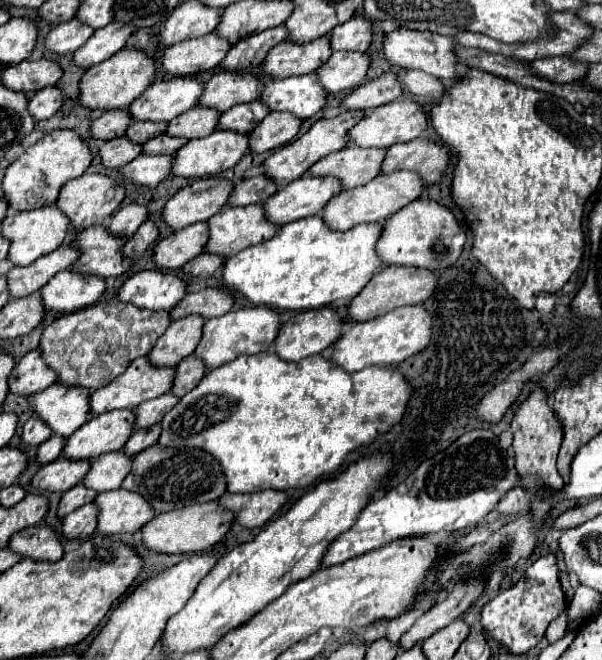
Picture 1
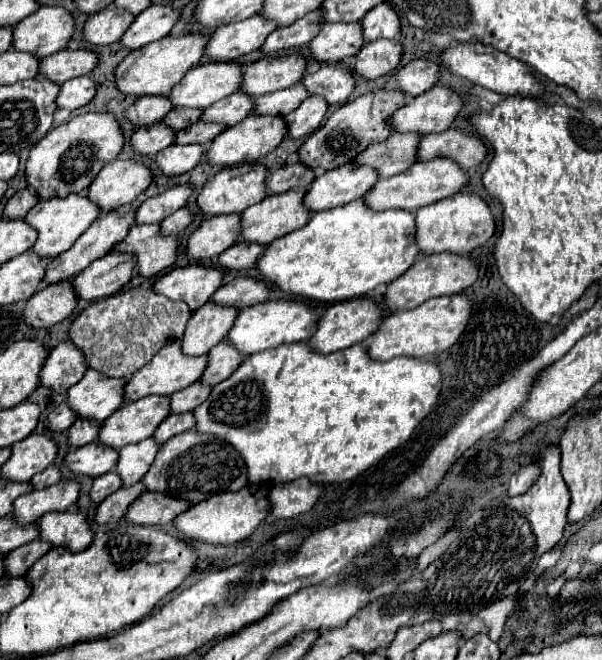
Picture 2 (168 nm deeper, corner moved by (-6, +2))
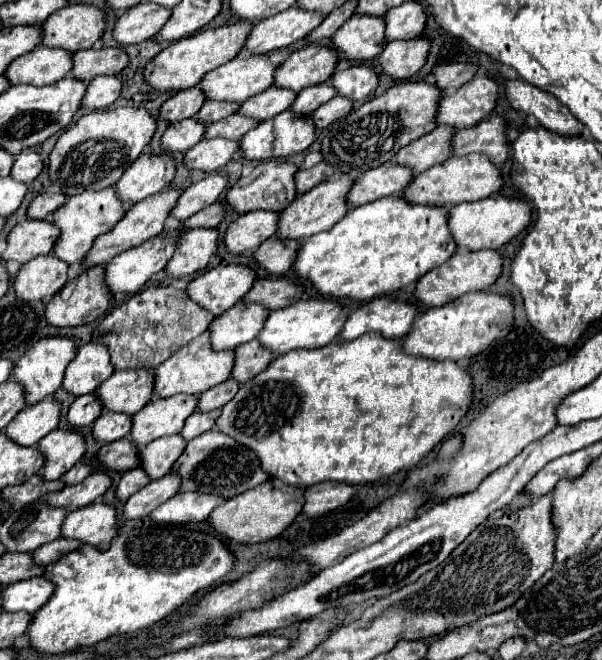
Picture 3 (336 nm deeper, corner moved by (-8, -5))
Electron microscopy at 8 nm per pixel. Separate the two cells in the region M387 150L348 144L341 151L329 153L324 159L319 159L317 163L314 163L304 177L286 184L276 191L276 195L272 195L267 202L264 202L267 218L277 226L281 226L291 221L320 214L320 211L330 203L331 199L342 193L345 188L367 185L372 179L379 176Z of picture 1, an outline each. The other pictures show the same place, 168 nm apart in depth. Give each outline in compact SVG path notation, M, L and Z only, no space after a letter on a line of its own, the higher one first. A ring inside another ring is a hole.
M348 144L341 151L329 153L324 159L319 159L306 175L337 177L341 180L343 189L367 185L381 174L387 150Z
M304 175L276 191L264 202L264 211L277 226L320 214L331 199L342 193L337 177Z

